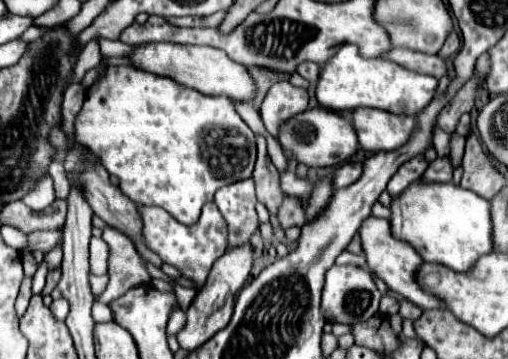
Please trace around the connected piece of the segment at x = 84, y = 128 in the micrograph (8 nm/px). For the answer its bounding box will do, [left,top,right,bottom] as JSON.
[74,65,256,225]

